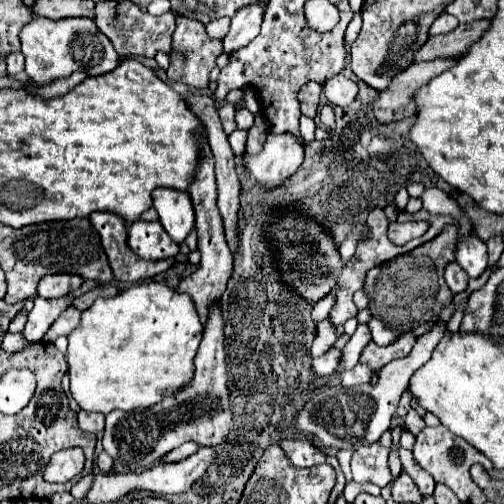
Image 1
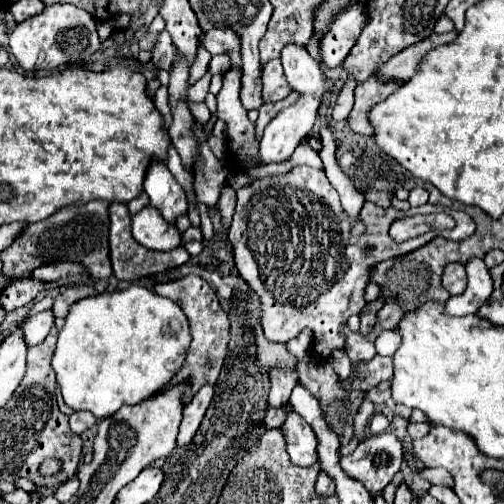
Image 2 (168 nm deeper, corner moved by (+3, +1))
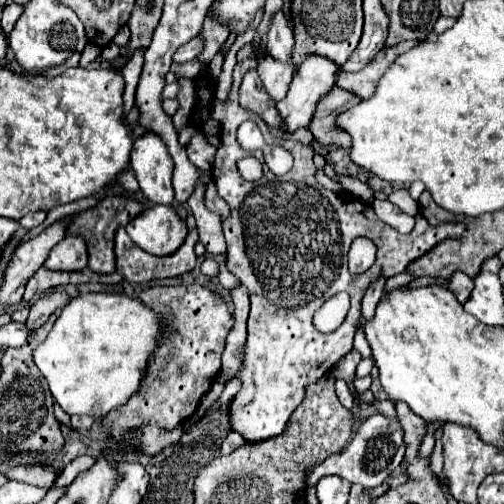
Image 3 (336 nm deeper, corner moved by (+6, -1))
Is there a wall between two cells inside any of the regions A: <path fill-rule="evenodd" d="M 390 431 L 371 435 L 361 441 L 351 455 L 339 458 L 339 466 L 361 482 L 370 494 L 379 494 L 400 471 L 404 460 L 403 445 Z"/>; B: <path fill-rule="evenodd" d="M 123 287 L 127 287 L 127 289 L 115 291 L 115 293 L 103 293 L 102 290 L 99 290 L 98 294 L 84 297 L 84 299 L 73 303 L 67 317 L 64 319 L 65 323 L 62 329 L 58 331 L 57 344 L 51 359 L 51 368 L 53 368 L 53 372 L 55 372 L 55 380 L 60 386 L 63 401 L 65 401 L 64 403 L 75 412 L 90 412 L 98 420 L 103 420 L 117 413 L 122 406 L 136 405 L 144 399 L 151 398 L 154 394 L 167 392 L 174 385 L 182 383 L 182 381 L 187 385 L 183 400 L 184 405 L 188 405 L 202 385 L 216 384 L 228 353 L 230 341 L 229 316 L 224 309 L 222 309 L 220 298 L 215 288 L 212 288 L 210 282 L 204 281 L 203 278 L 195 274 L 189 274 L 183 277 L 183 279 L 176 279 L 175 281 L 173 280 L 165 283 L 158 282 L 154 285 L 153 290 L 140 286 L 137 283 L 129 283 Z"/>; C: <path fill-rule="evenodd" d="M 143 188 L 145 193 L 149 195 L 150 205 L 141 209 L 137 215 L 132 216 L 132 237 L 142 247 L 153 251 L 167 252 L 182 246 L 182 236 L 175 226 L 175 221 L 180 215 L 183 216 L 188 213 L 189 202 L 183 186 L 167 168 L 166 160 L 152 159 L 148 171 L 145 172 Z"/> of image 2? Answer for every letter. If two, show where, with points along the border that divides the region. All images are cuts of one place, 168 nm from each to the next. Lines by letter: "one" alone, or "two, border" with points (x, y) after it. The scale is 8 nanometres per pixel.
A: one
B: two, border (151, 290), (167, 296), (180, 308), (188, 322), (191, 337), (180, 367), (158, 393)
C: two, border (150, 205), (154, 206), (167, 221), (174, 224)

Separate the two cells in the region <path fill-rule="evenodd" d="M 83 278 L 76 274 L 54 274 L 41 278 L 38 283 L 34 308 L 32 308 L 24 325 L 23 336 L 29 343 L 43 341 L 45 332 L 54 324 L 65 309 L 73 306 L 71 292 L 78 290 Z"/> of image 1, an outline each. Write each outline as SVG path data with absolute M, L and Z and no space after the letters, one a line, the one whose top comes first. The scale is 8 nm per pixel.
M54 274L41 278L38 283L38 296L46 299L56 299L78 290L83 284L83 278L76 274Z
M66 295L56 299L46 299L42 296L36 296L34 299L34 308L32 308L24 325L23 336L29 343L38 343L43 341L45 332L48 332L50 326L54 324L57 317L65 309L73 306L72 295Z

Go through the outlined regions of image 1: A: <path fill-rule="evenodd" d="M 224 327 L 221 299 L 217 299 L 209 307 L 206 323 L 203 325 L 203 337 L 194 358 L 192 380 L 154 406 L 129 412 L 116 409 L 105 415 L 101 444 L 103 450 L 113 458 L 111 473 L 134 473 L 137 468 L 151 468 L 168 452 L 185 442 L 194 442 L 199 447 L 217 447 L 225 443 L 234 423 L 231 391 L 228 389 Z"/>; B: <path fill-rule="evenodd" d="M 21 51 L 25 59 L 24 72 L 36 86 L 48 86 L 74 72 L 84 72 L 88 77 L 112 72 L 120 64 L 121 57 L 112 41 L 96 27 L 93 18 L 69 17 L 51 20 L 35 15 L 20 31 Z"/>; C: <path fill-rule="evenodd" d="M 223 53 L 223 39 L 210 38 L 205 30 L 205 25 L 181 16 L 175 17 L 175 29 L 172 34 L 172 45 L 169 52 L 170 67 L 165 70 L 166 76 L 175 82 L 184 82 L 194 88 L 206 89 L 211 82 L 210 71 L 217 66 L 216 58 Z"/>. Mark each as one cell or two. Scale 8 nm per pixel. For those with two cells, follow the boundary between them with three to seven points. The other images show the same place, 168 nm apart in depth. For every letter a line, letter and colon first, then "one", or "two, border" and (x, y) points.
A: one
B: one
C: one

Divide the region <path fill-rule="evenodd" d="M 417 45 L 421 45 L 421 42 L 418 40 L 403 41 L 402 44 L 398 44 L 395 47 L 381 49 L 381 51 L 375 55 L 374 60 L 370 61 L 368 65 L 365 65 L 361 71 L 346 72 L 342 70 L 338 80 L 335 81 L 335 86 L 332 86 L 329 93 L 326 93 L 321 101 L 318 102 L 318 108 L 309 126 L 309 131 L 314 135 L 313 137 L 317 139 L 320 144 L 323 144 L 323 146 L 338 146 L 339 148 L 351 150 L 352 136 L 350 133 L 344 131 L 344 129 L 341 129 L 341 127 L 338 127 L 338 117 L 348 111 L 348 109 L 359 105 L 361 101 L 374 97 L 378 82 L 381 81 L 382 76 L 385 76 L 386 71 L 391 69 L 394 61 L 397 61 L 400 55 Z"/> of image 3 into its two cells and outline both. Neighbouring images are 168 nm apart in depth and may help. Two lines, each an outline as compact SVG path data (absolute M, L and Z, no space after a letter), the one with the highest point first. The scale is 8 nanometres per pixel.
M409 40L403 41L402 44L395 47L383 48L375 55L374 60L365 65L361 71L346 72L342 70L338 80L335 81L335 86L355 93L359 97L363 97L363 100L374 97L378 82L381 81L382 76L385 76L386 71L391 69L394 61L417 45L421 45L421 42Z
M332 86L329 93L326 93L318 102L318 108L310 123L309 131L323 146L338 146L351 150L352 136L338 127L337 119L348 109L359 105L361 101L363 101L363 97L339 86Z

